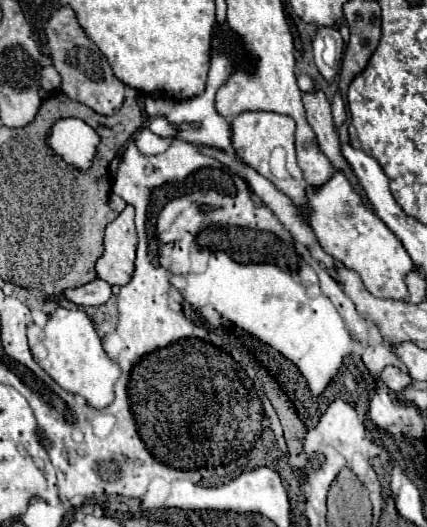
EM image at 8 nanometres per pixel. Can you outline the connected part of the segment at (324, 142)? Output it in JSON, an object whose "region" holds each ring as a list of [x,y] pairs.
{"region":[[[321,89],[315,91],[307,91],[303,93],[303,103],[305,103],[305,111],[307,111],[307,121],[313,127],[319,147],[323,149],[323,153],[327,155],[327,159],[333,163],[333,167],[341,169],[353,183],[353,187],[361,193],[361,187],[357,185],[357,179],[353,177],[353,171],[349,169],[347,161],[341,157],[341,149],[339,149],[339,137],[335,133],[333,127],[333,119],[331,119],[331,103],[327,101],[325,93]]]}

